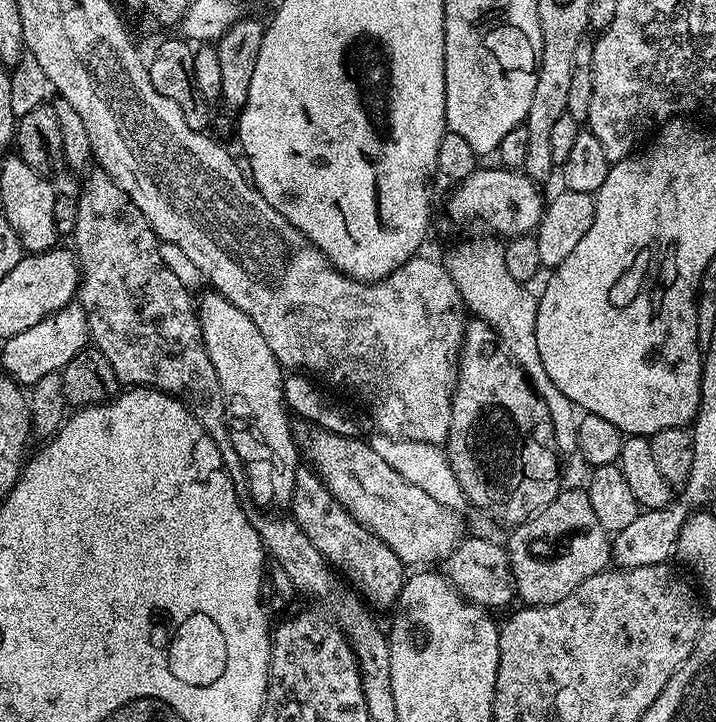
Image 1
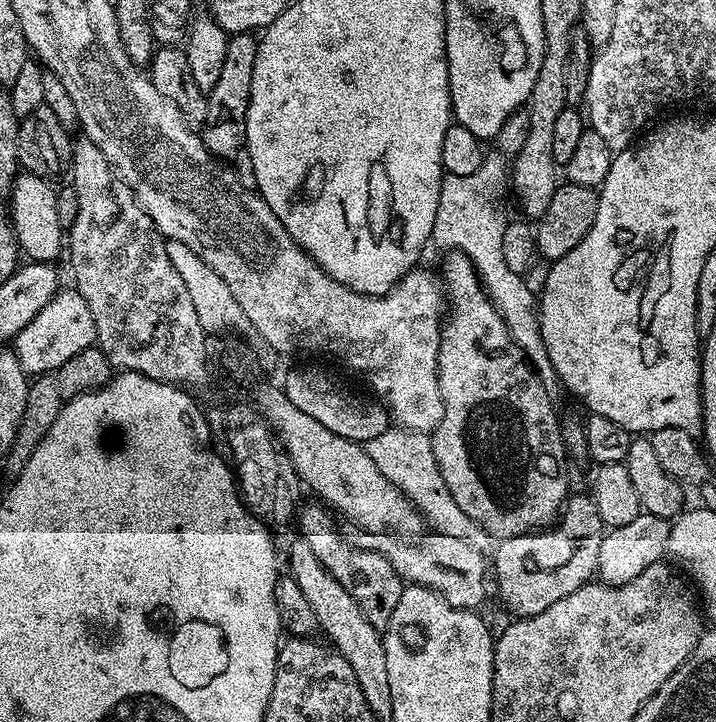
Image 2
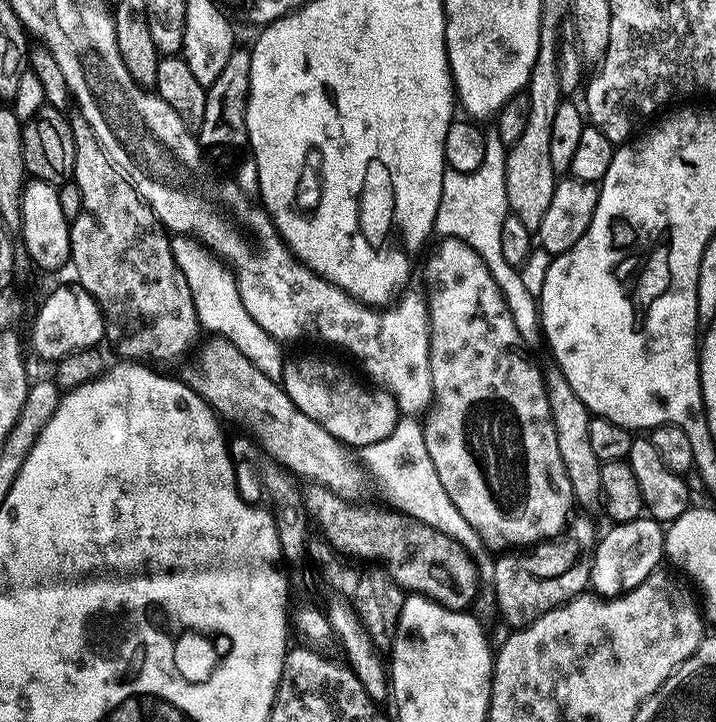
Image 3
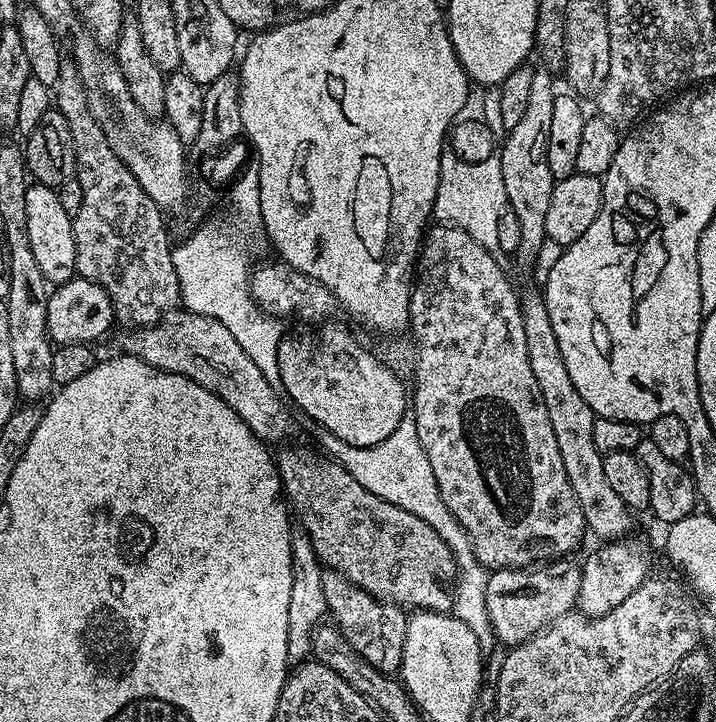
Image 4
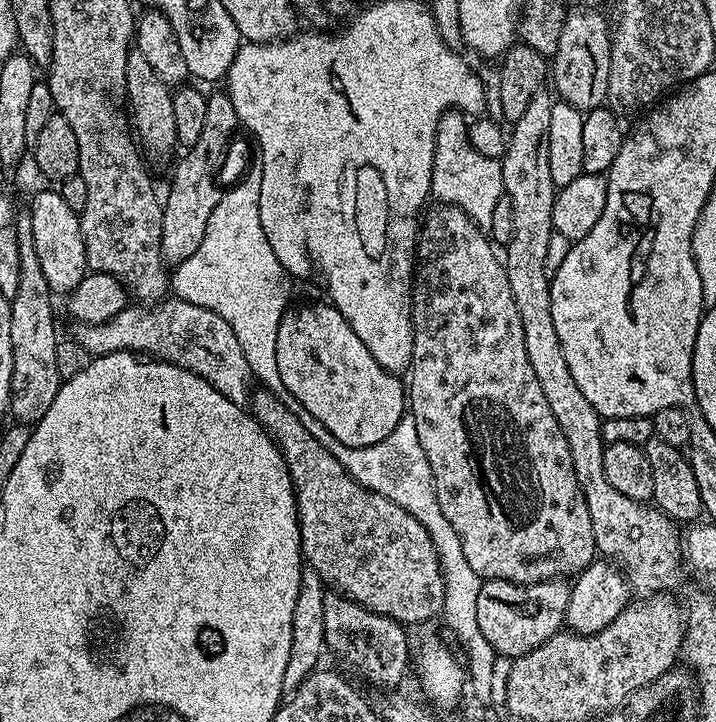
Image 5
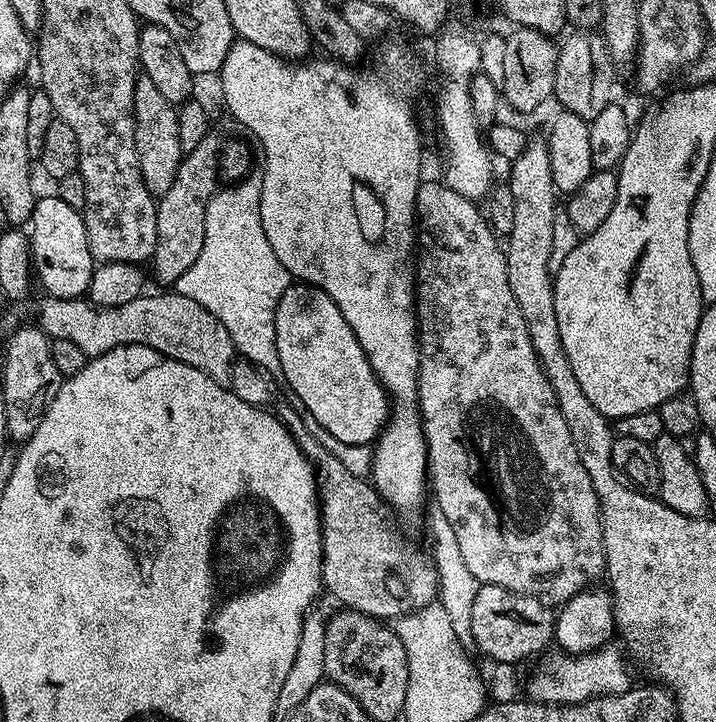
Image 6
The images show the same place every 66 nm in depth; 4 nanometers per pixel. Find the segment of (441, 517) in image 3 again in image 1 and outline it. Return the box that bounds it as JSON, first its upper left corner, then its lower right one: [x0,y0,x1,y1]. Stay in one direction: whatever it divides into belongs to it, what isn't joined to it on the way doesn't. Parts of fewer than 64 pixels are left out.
[370,434,498,540]

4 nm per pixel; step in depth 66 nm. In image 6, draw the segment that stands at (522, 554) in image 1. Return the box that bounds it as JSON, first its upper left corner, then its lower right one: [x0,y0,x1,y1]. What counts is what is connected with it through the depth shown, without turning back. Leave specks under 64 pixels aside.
[470,584,554,665]

